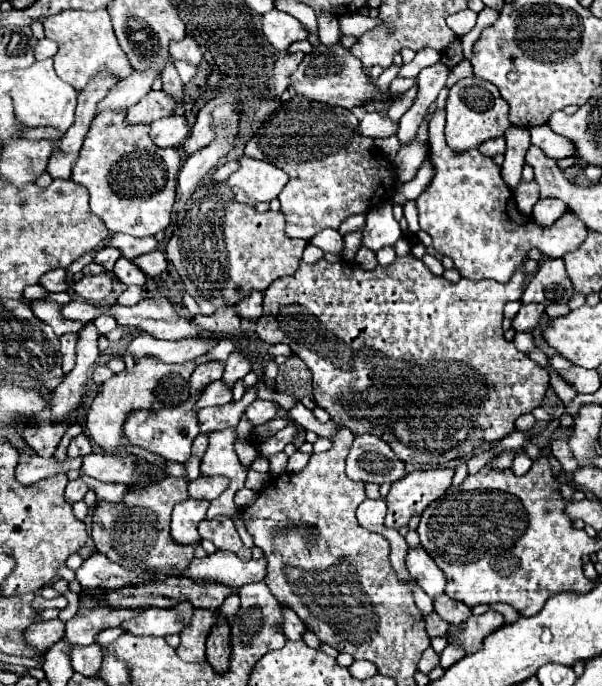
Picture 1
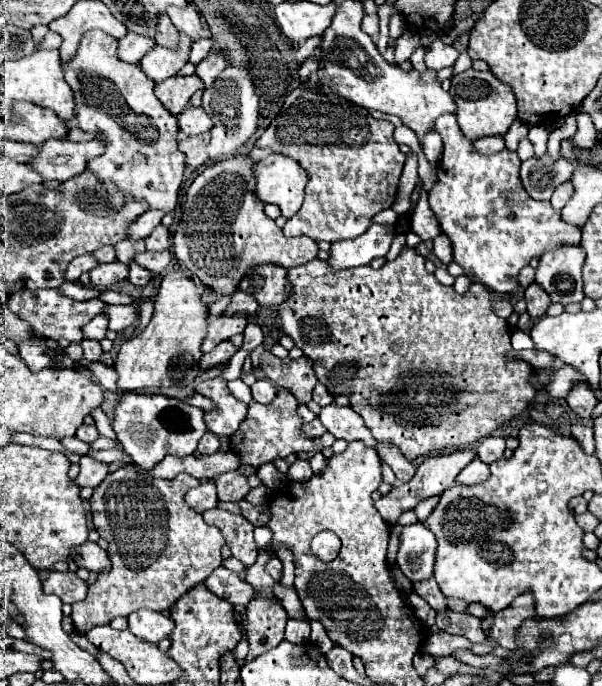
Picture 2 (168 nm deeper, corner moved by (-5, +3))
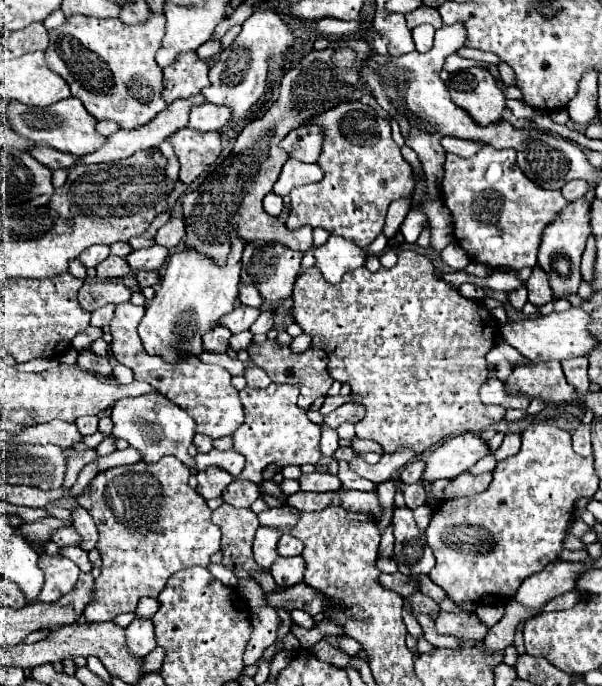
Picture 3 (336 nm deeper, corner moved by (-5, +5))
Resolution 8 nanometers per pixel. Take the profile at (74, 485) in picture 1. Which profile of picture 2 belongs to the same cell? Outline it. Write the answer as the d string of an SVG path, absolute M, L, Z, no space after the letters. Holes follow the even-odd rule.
M84 455L80 459L80 475L76 477L76 483L80 487L98 487L100 481L104 481L108 475L108 465L92 459L90 455Z

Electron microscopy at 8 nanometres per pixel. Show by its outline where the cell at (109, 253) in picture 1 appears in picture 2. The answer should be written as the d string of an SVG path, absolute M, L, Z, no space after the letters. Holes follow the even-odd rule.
M120 241L116 245L116 259L124 265L128 265L136 253L144 251L144 241Z

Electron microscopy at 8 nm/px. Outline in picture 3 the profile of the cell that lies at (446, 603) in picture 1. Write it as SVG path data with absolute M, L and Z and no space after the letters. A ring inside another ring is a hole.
M380 573L380 585L384 585L384 589L392 589L394 593L400 593L402 597L408 597L410 593L418 591L418 583L414 581L414 577L406 577L402 573Z

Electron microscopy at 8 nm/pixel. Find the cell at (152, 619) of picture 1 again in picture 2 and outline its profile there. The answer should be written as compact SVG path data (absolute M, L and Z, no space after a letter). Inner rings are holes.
M152 609L134 611L132 615L128 615L128 623L130 623L130 631L138 639L150 641L150 643L158 643L160 639L170 635L170 631L174 627L170 617L166 617L164 613L152 611Z

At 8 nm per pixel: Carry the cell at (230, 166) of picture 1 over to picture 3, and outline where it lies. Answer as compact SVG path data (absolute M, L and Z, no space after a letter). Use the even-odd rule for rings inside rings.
M302 125L282 139L282 149L304 163L316 163L322 151L324 131L320 125Z

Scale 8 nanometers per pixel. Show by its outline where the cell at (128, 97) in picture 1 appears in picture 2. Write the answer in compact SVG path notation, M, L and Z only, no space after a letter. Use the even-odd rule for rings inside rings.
M180 33L180 47L176 51L154 45L154 49L148 51L144 55L144 59L140 61L144 75L148 75L148 79L152 79L154 83L160 83L160 81L176 75L188 63L190 45L192 45L192 41L182 33Z

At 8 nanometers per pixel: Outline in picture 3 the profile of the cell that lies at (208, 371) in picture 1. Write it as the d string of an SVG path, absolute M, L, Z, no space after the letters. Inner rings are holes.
M216 323L208 333L204 333L202 343L204 343L204 349L208 349L212 353L226 353L230 337L232 337L232 333L228 329L224 329L220 323Z

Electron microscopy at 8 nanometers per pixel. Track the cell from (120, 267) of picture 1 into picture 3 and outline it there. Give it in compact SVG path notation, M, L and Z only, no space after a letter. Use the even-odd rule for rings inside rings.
M140 271L136 279L138 279L140 287L152 287L152 285L158 285L160 283L158 271Z

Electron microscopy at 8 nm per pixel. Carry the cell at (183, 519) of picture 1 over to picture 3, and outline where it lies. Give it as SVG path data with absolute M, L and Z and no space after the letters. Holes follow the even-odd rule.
M206 469L204 473L196 473L198 479L198 493L208 501L214 497L220 497L226 485L232 483L232 475L224 473L224 469Z

